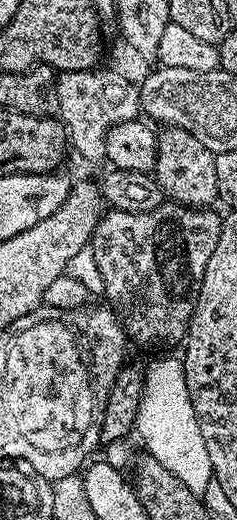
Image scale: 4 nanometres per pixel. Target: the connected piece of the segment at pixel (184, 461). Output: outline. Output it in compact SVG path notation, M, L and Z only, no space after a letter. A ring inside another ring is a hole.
M183 359L160 360L147 373L143 373L144 393L140 399L137 421L144 424L144 440L148 443L147 451L170 474L178 478L178 482L186 485L190 491L204 494L214 484L210 454L206 454L206 438L202 438L200 423L190 398L190 390L186 386Z

